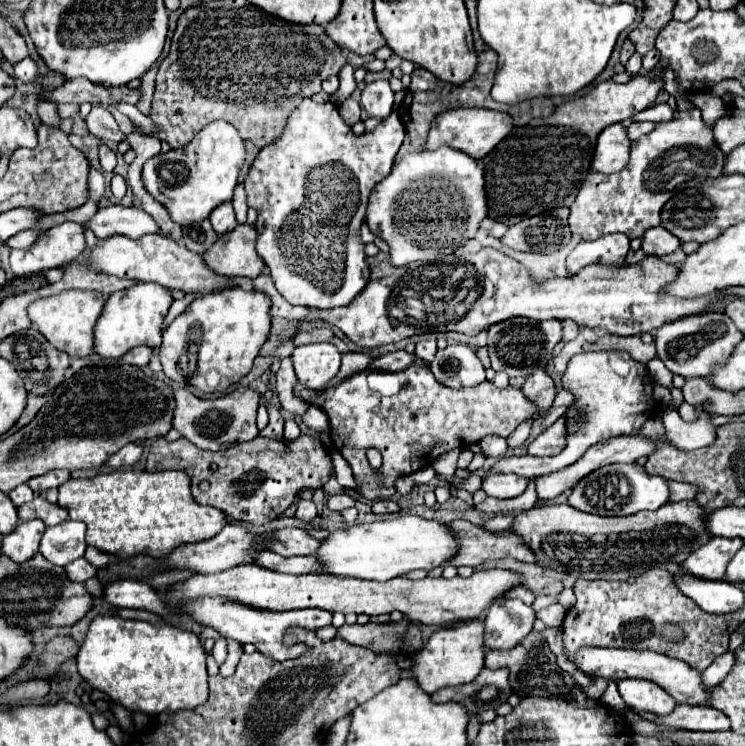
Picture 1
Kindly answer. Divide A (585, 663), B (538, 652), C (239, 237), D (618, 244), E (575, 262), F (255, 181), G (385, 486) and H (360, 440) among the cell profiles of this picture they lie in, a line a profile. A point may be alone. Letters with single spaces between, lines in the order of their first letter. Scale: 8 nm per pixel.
A
B
C
D E
F
G H

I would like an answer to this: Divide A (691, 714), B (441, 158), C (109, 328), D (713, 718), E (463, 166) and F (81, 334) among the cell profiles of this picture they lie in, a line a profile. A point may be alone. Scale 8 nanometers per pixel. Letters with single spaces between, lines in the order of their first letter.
A D
B E
C
F

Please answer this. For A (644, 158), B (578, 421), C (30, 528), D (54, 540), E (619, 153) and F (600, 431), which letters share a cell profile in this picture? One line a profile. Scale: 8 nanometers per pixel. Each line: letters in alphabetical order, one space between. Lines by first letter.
A
B F
C
D
E

